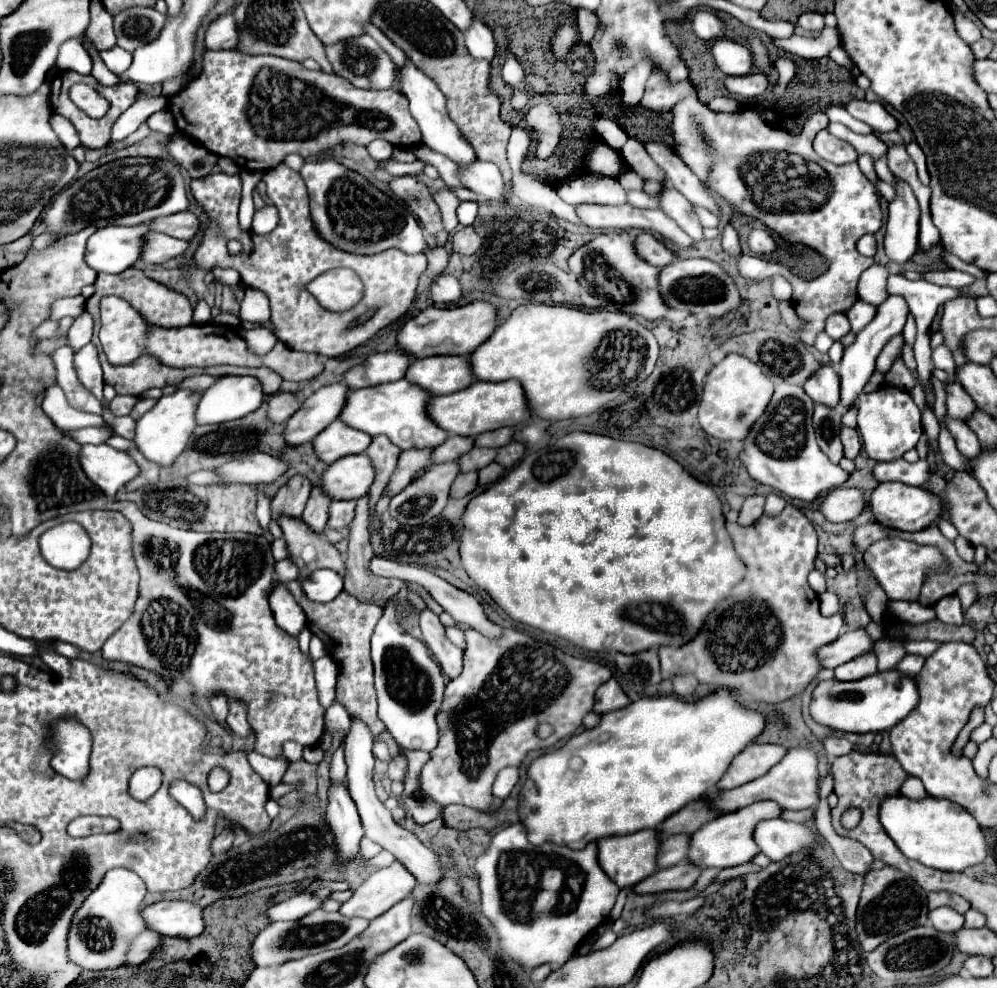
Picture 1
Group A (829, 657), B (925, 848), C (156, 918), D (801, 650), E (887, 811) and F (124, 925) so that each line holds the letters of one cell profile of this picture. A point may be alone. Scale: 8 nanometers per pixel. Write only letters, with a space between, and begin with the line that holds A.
A
B E
C
D
F

